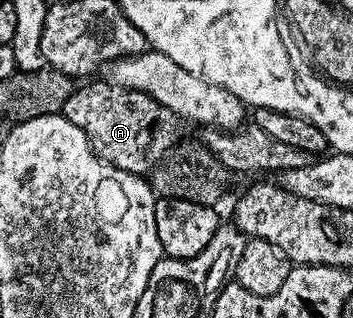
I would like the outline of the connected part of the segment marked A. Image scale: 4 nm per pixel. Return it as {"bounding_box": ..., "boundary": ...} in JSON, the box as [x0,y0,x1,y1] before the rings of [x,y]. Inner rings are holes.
{"bounding_box":[62,80,180,175],"boundary":[[[109,80],[101,81],[90,82],[87,86],[75,85],[72,96],[68,96],[68,100],[64,100],[62,114],[69,122],[76,124],[76,128],[80,128],[80,132],[84,132],[90,149],[94,151],[96,156],[100,156],[108,164],[129,174],[149,175],[160,159],[173,146],[179,145],[178,125],[180,125],[180,119],[178,115],[173,114],[168,108],[164,108],[164,104],[160,104],[155,98],[144,92],[124,88]]]}

